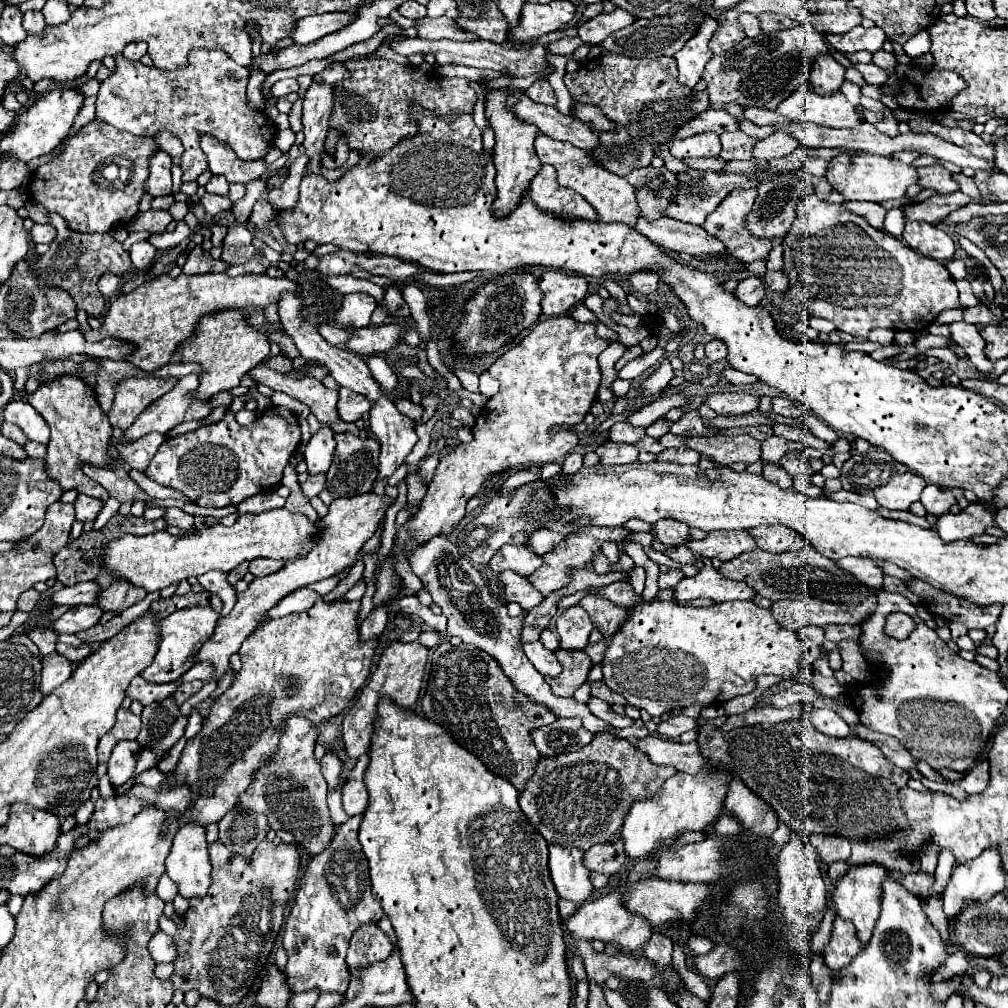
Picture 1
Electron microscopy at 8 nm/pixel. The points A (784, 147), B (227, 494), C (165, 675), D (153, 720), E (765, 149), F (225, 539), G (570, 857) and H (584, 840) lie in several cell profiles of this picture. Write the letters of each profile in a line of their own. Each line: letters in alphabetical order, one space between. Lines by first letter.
A E
B
C
D
F
G
H

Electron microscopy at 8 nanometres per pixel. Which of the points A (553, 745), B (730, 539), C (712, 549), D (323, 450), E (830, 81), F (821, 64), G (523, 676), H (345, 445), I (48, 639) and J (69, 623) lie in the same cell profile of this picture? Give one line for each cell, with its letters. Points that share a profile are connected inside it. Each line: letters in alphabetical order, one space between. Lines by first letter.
A
B C
D
E F
G
H
I
J

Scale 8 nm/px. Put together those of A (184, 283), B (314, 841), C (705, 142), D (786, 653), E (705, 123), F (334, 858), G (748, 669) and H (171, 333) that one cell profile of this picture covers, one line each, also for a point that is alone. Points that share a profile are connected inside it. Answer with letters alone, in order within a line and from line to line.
A H
B
C
D G
E
F

